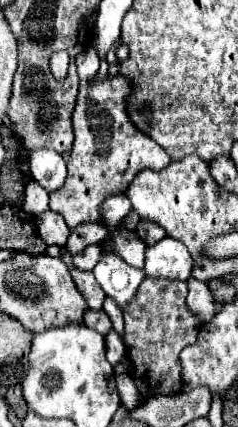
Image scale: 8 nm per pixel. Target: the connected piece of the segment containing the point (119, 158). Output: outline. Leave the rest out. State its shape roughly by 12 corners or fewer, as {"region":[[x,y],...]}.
{"region":[[76,56],[79,91],[64,186],[50,208],[70,230],[146,168],[172,162],[126,114],[128,80],[94,82]]}

